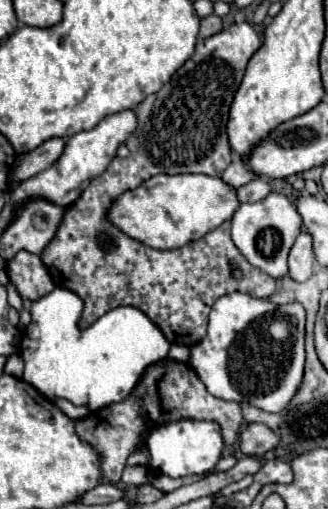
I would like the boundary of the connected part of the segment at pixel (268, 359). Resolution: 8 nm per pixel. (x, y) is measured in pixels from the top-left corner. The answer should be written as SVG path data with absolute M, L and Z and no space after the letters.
M245 293L223 295L209 313L207 335L191 347L189 365L213 397L249 403L279 413L301 387L305 367L305 309L301 303L275 305Z

